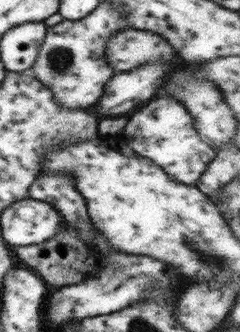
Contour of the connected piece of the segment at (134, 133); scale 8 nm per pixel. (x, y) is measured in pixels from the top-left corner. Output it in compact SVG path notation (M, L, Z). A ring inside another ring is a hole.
M167 96L149 102L143 110L133 114L125 126L125 138L135 153L151 158L174 181L187 186L197 184L216 155L215 149L201 140L190 113L177 100Z

